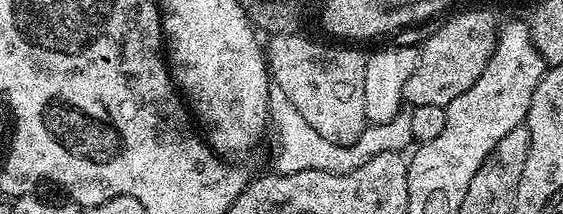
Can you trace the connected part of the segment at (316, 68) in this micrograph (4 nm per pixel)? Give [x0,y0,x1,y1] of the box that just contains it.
[267,33,367,146]

